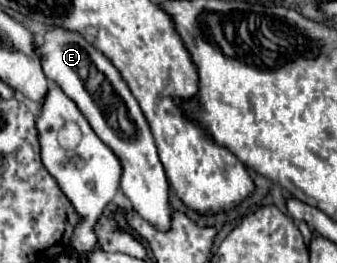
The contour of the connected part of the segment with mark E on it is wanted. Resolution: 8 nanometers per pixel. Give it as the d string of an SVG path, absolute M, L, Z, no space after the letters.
M47 27L43 43L35 45L35 53L41 59L43 73L55 81L71 101L75 101L99 139L119 157L123 165L121 189L133 203L133 209L157 229L167 231L171 221L167 175L159 161L147 119L117 67L103 53L91 47L83 35L63 27Z

